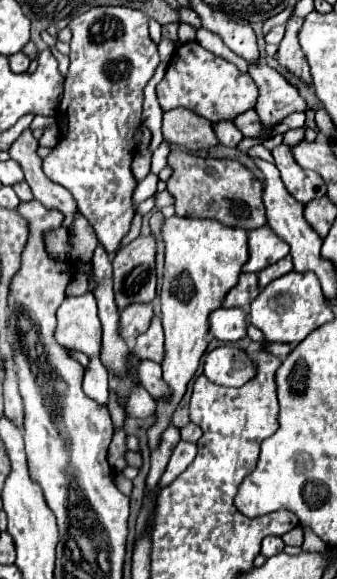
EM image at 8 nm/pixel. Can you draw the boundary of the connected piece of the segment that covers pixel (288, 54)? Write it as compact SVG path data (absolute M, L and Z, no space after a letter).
M291 17L287 21L287 33L283 37L283 41L279 43L279 51L277 51L277 61L281 67L285 67L289 73L293 73L301 83L311 85L311 75L309 75L309 67L305 63L305 57L301 55L301 47L297 43L297 31L301 27L301 19L303 17Z

